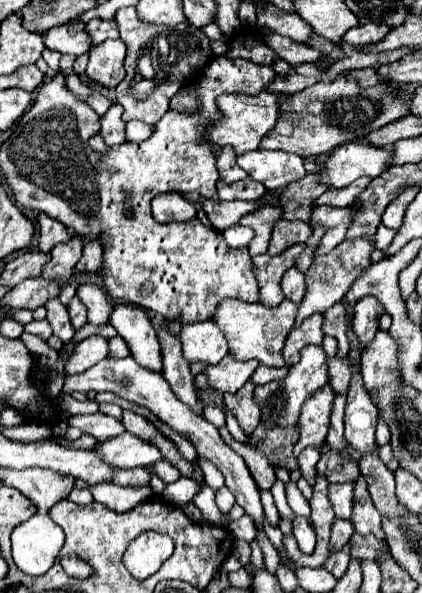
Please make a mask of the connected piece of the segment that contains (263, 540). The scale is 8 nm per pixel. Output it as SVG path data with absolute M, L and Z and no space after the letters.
M257 533L255 541L259 543L259 547L261 547L261 551L263 551L263 557L265 557L265 567L267 567L267 571L269 571L269 573L275 573L275 569L281 565L281 561L279 561L279 555L277 555L277 549L275 549L275 547L271 545L271 541L269 541L265 535L261 535L261 533Z

